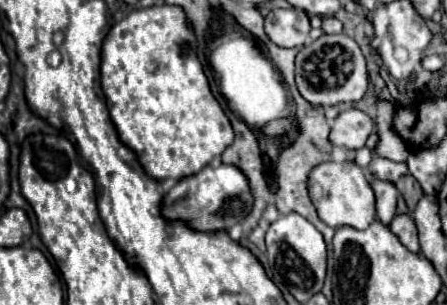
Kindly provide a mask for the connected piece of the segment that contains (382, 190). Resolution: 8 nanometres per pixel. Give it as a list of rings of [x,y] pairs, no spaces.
[[[373,180],[371,182],[375,190],[375,200],[377,200],[377,220],[385,226],[393,222],[393,216],[397,214],[397,190],[389,182]]]

